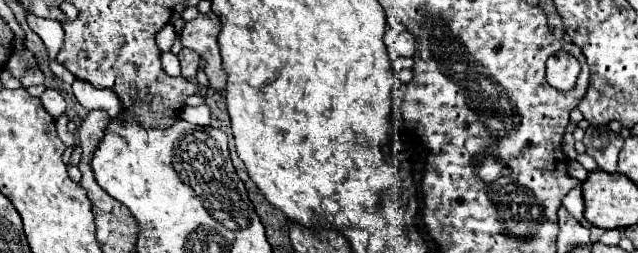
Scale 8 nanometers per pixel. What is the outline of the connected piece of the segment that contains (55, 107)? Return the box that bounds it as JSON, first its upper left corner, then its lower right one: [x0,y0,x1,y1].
[41,89,65,119]

